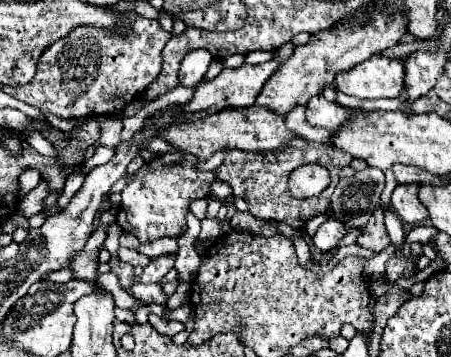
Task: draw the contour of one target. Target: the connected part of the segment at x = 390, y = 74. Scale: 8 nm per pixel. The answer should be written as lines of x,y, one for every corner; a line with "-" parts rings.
374,56
366,62
354,66
350,72
342,72
336,76
336,86
346,96
356,98
396,98
404,88
404,64
400,60
392,60
386,56

